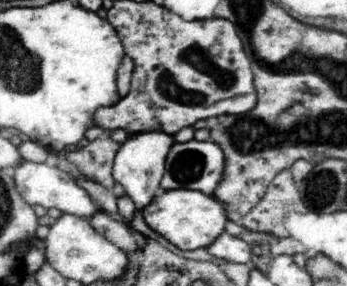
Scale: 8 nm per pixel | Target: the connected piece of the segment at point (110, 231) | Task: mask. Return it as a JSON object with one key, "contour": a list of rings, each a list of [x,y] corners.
{"contour":[[[96,212],[88,218],[90,226],[102,234],[104,238],[108,238],[112,244],[116,244],[118,248],[122,248],[124,252],[132,252],[132,250],[140,250],[144,246],[144,238],[136,232],[132,232],[128,226],[124,226],[122,222],[106,216],[104,212]]]}

